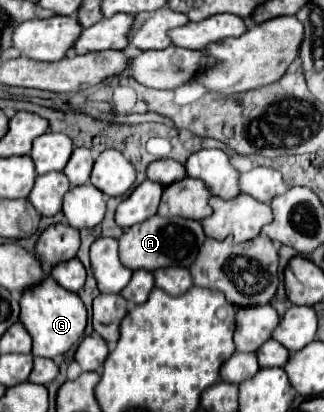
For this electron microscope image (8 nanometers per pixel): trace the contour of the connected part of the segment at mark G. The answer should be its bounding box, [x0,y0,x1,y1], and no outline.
[20,276,86,358]

